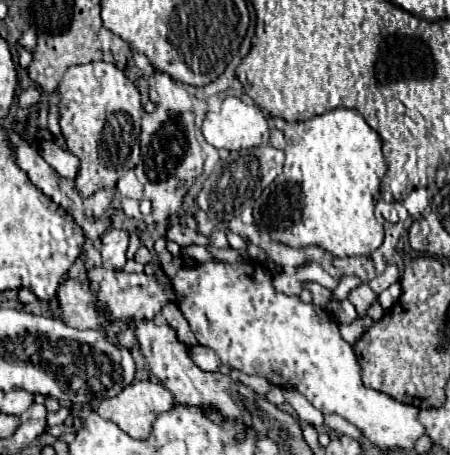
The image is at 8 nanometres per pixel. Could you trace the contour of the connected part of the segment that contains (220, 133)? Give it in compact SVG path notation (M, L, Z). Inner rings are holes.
M226 96L222 100L222 106L218 112L206 114L202 122L202 134L208 144L214 148L226 148L226 150L242 150L242 148L254 148L268 144L268 122L258 106L248 106L240 98Z

